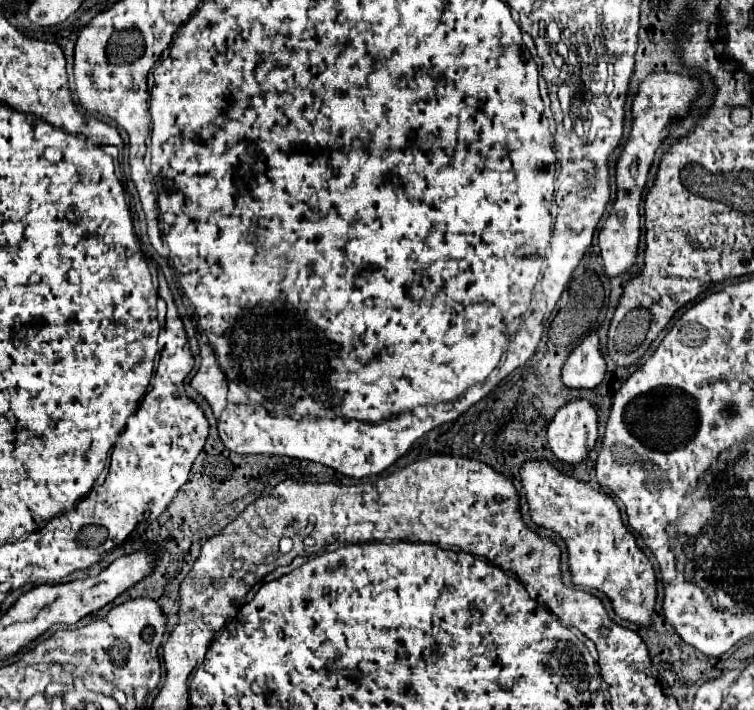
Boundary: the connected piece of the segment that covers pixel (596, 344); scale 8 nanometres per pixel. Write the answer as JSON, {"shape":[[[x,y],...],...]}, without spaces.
{"shape":[[[596,335],[586,337],[578,347],[572,349],[564,367],[562,381],[566,387],[594,389],[602,383],[606,375],[606,361],[600,351],[600,341]]]}

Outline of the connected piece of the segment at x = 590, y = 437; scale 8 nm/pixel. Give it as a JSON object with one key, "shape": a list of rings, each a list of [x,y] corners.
{"shape":[[[574,399],[558,409],[548,425],[548,445],[564,463],[580,463],[588,457],[598,437],[598,413],[586,399]]]}

